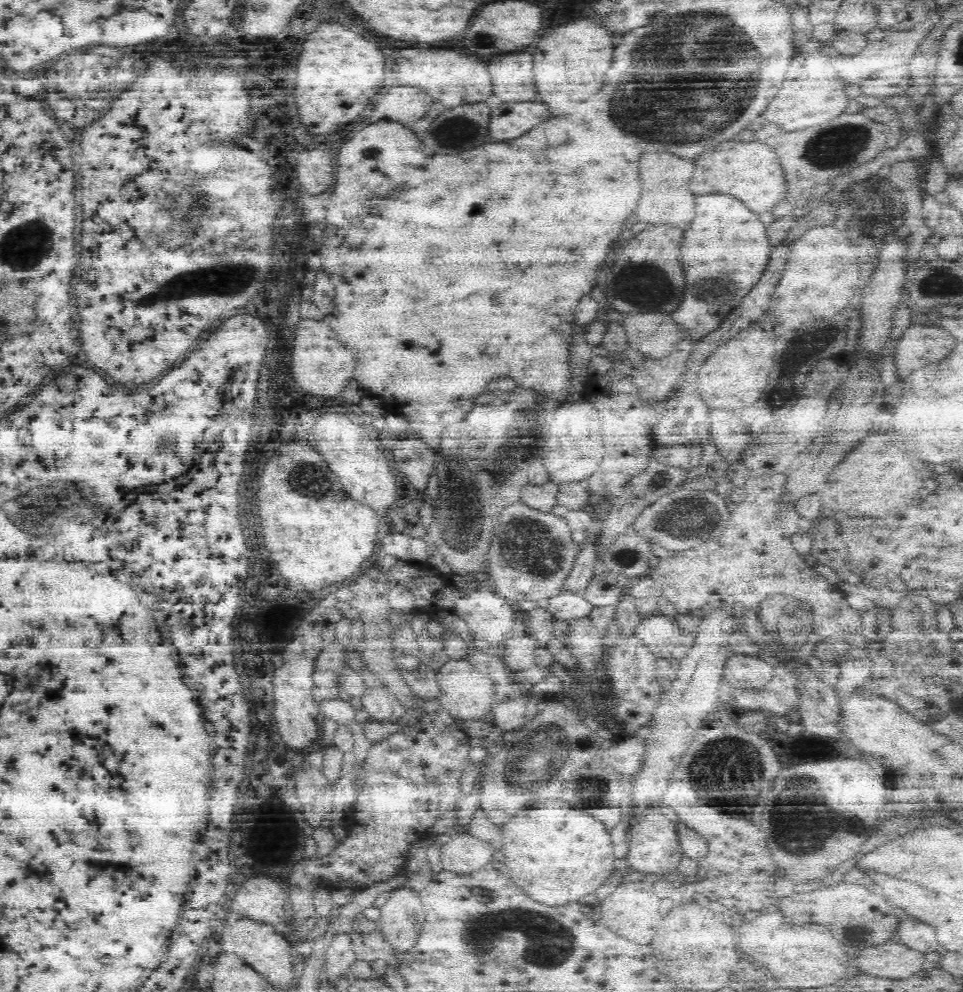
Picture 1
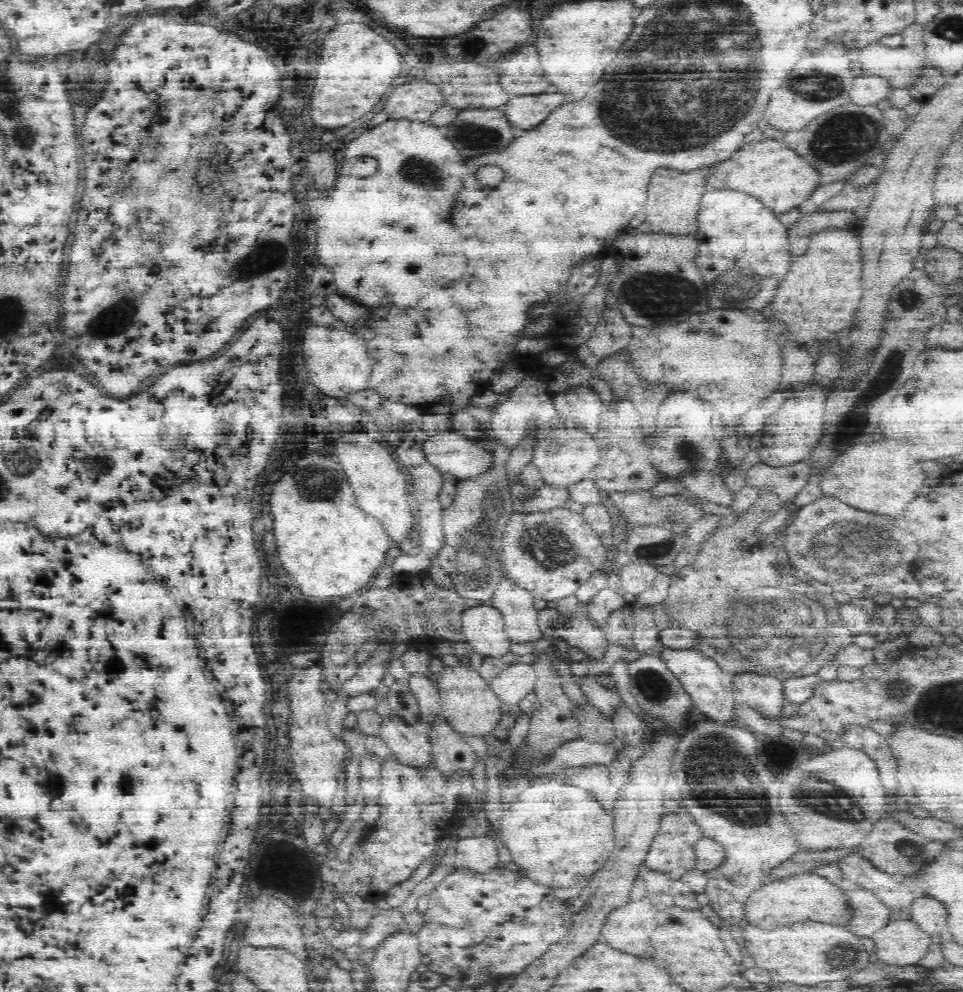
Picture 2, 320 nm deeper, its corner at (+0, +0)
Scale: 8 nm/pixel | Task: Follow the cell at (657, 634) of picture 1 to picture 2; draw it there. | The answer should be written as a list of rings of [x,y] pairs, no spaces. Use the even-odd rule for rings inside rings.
[[[658,644],[657,651],[666,666],[684,684],[683,687],[692,698],[692,705],[698,707],[710,720],[722,724],[733,721],[732,702],[735,700],[736,692],[733,685],[733,677],[724,672],[710,656],[706,656],[699,650],[674,650]]]

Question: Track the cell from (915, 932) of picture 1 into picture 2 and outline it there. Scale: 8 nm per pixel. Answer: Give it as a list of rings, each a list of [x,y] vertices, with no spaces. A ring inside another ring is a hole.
[[[917,898],[908,908],[910,921],[916,924],[918,931],[934,936],[946,929],[946,914],[944,906],[932,898]]]

